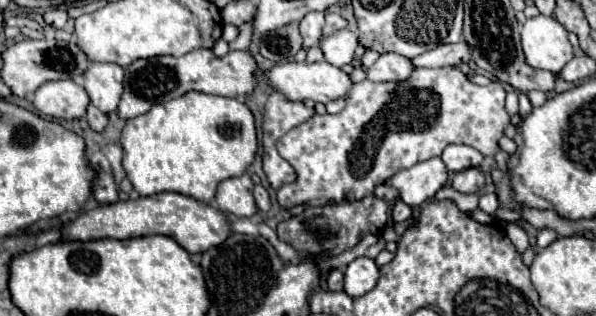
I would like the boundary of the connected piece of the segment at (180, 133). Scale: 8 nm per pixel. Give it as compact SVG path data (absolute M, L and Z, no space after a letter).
M189 91L173 101L153 105L153 109L149 109L149 113L141 117L129 119L121 133L121 145L125 151L122 160L123 168L127 171L127 177L133 183L135 191L141 197L163 193L163 191L175 191L193 197L201 203L211 203L215 199L221 181L243 175L247 167L255 161L257 129L255 129L255 117L243 101Z

